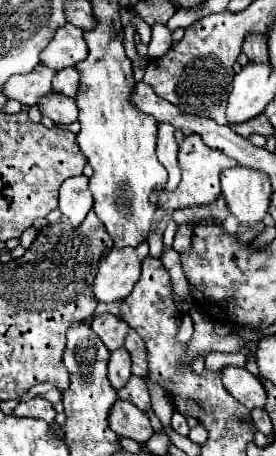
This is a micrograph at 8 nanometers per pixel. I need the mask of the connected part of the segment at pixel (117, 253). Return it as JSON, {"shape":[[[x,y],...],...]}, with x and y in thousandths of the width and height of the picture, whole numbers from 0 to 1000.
{"shape":[[[533,531],[489,544],[402,544],[373,557],[344,610],[351,662],[417,662],[467,649],[511,601],[511,575],[540,557]]]}

